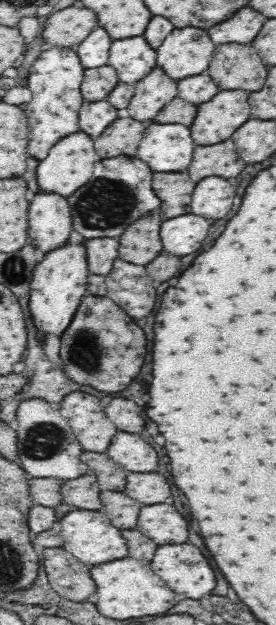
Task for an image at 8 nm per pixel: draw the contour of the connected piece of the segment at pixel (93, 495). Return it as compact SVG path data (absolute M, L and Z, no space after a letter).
M92 473L76 479L64 480L61 487L63 503L92 511L101 510L100 491L97 479Z

